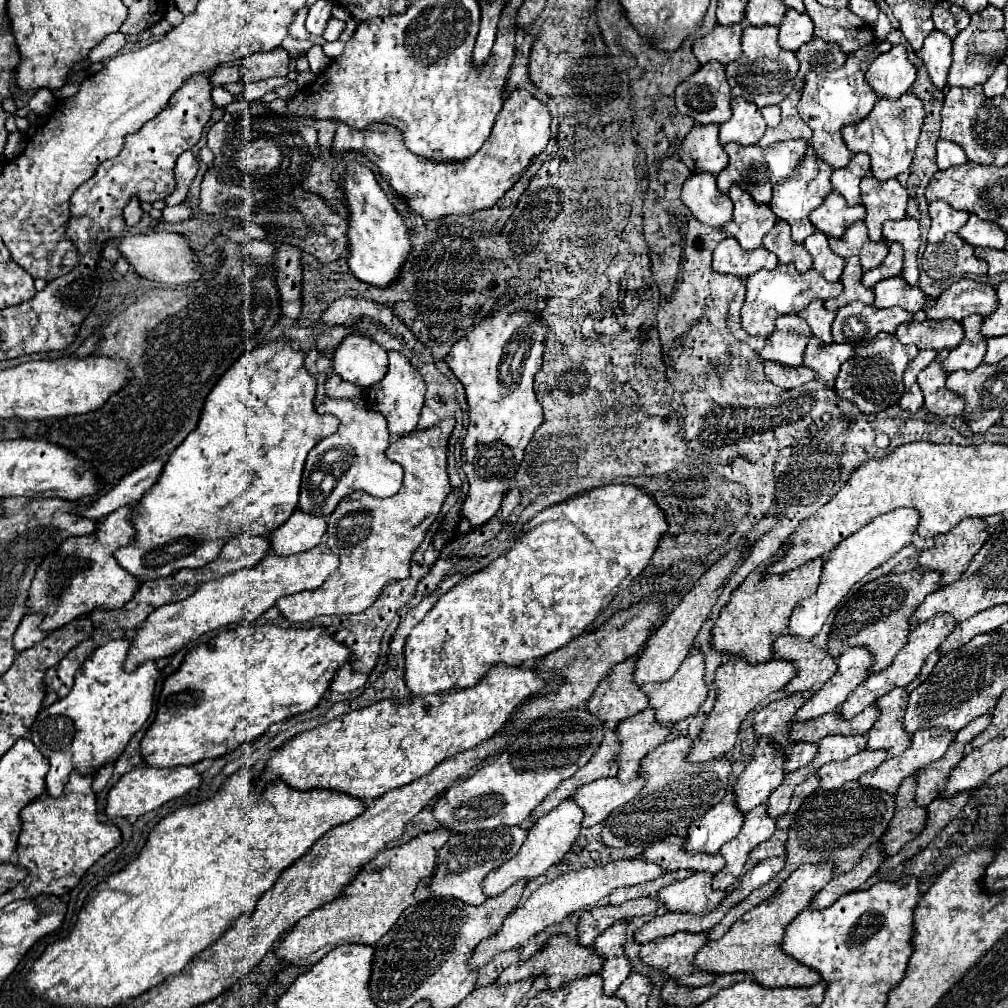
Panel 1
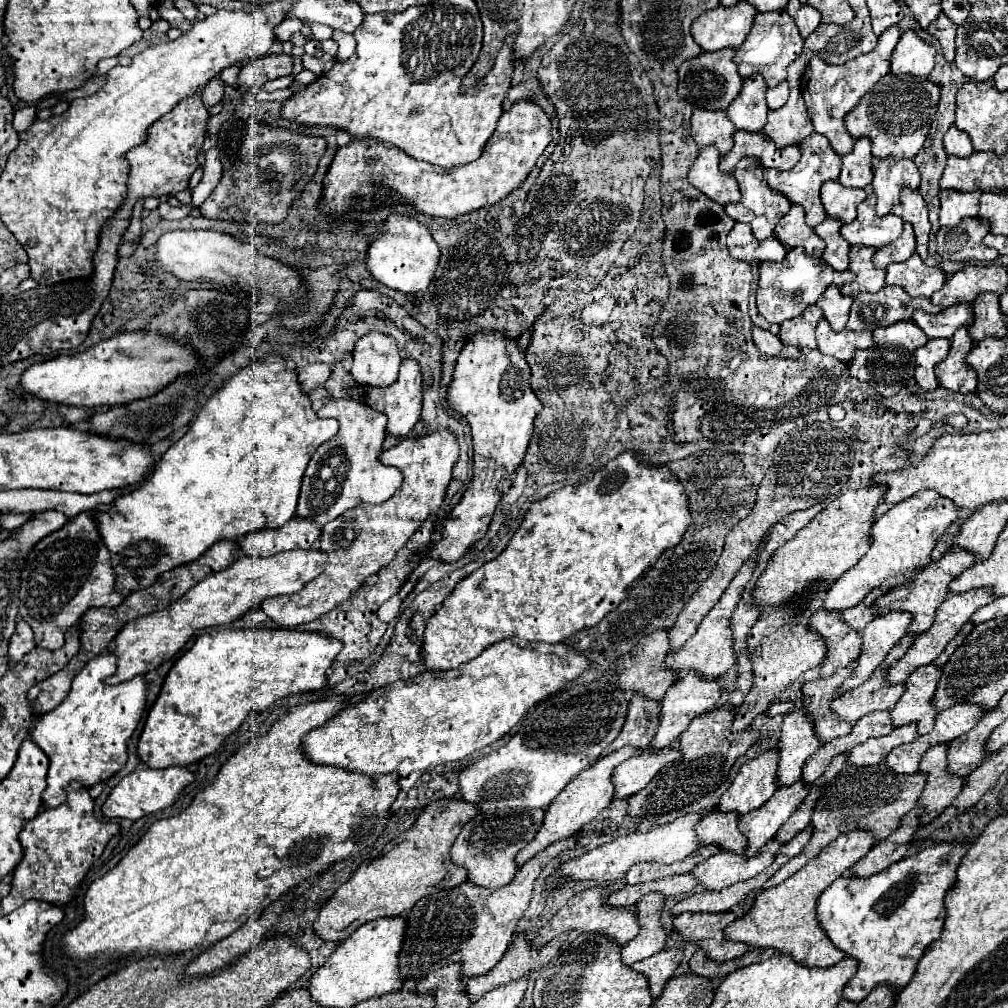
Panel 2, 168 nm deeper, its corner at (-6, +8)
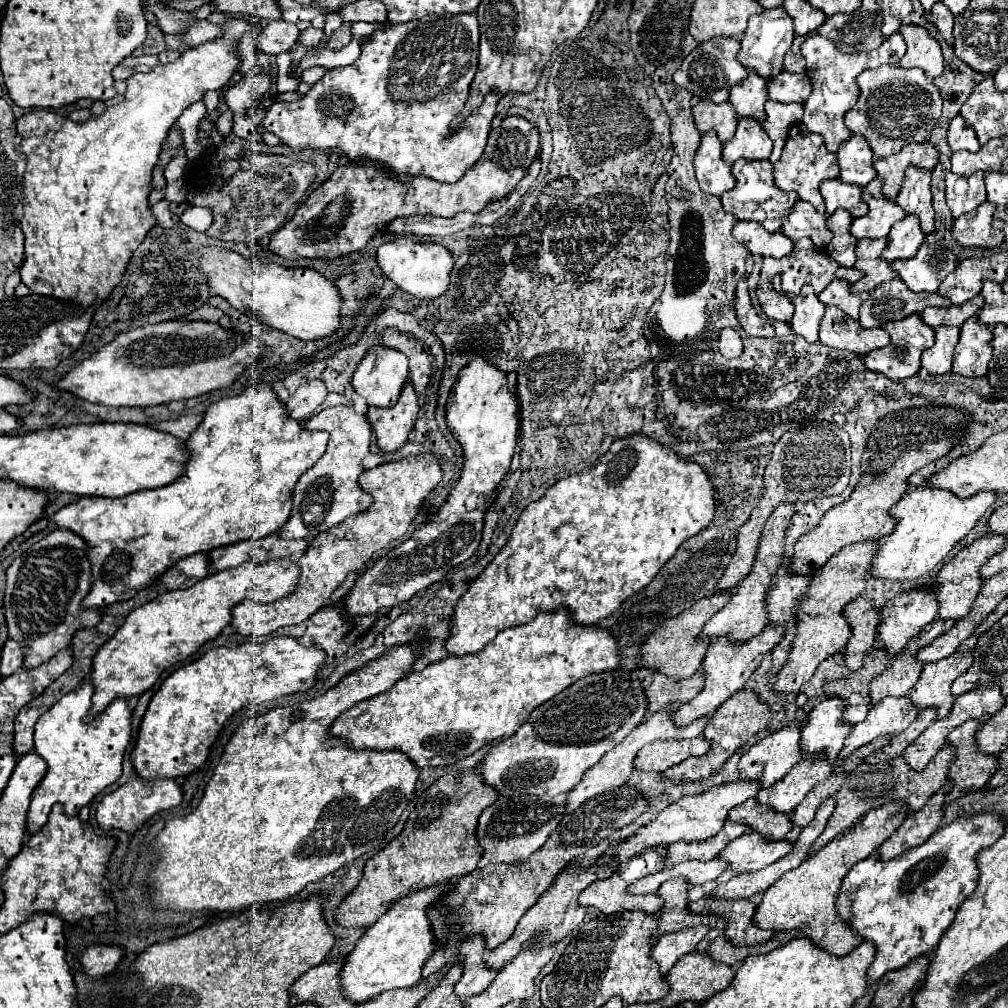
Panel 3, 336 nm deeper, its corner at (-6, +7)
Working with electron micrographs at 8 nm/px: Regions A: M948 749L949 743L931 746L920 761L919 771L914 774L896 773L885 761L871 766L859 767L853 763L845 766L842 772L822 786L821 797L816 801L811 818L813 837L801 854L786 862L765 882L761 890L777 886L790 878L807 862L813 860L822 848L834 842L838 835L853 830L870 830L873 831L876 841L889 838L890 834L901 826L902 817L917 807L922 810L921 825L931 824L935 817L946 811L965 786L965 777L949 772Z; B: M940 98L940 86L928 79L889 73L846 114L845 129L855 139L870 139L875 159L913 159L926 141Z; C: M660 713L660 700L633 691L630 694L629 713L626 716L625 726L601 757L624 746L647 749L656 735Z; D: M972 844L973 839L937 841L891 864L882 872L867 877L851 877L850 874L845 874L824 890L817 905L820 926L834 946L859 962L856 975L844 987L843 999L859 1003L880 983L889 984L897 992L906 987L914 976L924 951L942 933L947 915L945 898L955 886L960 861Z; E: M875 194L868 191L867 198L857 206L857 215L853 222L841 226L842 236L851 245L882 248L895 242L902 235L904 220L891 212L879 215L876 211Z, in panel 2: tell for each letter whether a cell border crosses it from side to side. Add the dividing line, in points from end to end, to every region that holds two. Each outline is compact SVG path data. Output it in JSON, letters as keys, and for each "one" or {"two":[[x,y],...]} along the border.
{"A":{"two":[[919,771],[923,770],[926,773],[926,783],[917,801],[918,806]]},"B":"one","C":"one","D":"one","E":"one"}

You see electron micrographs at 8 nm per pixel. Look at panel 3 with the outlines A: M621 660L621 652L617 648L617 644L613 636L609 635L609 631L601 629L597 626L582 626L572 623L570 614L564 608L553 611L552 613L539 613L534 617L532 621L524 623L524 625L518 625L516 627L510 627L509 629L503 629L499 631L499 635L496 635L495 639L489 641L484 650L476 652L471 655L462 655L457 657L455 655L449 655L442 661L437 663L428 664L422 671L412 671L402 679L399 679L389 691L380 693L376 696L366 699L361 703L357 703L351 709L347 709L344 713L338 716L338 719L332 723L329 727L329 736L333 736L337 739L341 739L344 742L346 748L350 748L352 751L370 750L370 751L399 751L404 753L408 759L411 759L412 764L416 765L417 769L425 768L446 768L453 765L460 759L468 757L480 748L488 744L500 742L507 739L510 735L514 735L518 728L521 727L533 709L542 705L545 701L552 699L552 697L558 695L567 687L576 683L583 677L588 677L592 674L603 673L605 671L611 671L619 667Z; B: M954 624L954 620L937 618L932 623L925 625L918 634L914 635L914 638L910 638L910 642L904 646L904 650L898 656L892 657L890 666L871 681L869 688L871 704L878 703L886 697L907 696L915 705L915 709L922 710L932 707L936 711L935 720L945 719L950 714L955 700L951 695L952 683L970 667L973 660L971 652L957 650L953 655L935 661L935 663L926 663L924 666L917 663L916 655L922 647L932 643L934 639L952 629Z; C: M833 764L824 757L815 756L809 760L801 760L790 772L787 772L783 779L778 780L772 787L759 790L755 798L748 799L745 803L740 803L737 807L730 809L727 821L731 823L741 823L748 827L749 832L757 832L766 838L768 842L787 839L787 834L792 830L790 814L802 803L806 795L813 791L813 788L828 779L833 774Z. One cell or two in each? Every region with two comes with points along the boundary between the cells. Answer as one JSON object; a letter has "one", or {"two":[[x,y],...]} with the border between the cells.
{"A":"one","B":{"two":[[923,666],[917,681],[909,689],[907,696]]},"C":{"two":[[754,798],[777,812],[789,816]]}}

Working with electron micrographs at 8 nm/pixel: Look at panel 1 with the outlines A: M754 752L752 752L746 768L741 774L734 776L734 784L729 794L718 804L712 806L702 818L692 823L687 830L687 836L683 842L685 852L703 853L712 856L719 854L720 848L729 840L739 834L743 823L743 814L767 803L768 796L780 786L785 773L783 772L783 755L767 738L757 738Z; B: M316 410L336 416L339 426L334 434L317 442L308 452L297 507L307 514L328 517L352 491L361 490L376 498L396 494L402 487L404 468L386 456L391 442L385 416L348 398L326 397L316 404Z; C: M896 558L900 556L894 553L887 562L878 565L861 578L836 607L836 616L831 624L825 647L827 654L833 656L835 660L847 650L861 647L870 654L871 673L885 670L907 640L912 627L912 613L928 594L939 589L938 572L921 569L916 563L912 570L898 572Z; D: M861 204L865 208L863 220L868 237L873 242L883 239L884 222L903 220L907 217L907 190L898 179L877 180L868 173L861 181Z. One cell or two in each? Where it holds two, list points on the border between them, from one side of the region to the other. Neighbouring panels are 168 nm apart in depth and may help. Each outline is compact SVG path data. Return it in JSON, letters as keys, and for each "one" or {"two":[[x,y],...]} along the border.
{"A":{"two":[[730,791],[732,801],[742,814]]},"B":"one","C":"one","D":"one"}

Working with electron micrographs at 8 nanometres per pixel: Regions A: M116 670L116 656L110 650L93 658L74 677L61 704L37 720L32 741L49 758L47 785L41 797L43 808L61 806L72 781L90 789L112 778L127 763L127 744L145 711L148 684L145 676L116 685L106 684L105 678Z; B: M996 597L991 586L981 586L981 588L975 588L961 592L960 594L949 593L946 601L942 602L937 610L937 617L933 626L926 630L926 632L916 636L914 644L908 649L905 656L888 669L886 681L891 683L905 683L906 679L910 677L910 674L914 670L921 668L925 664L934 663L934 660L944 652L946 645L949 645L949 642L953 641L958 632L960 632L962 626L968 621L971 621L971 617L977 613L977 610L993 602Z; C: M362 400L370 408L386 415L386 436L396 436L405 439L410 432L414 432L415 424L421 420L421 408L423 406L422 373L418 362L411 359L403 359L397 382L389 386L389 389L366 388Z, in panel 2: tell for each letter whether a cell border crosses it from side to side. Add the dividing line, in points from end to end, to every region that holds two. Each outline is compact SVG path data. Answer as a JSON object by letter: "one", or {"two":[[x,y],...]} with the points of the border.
{"A":"one","B":"one","C":"one"}

